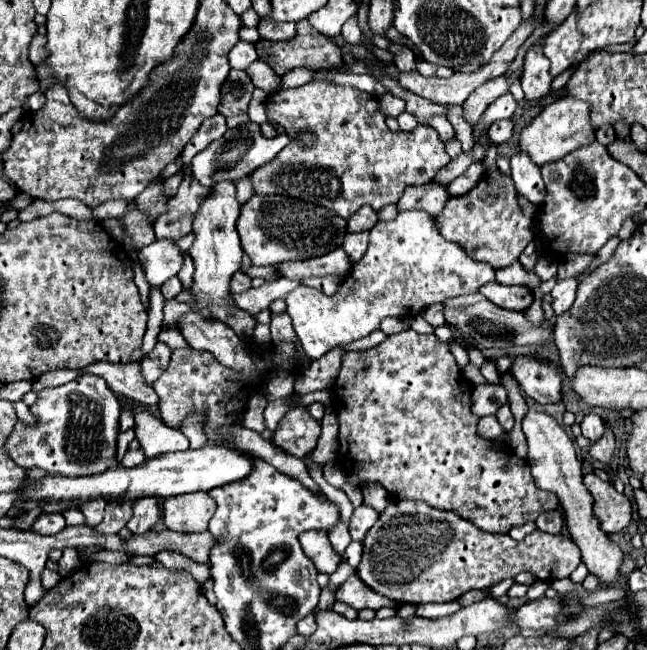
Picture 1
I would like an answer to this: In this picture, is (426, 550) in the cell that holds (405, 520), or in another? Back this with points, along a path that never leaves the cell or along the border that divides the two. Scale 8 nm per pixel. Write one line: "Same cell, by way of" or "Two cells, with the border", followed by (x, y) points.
Same cell, by way of (427, 537)

